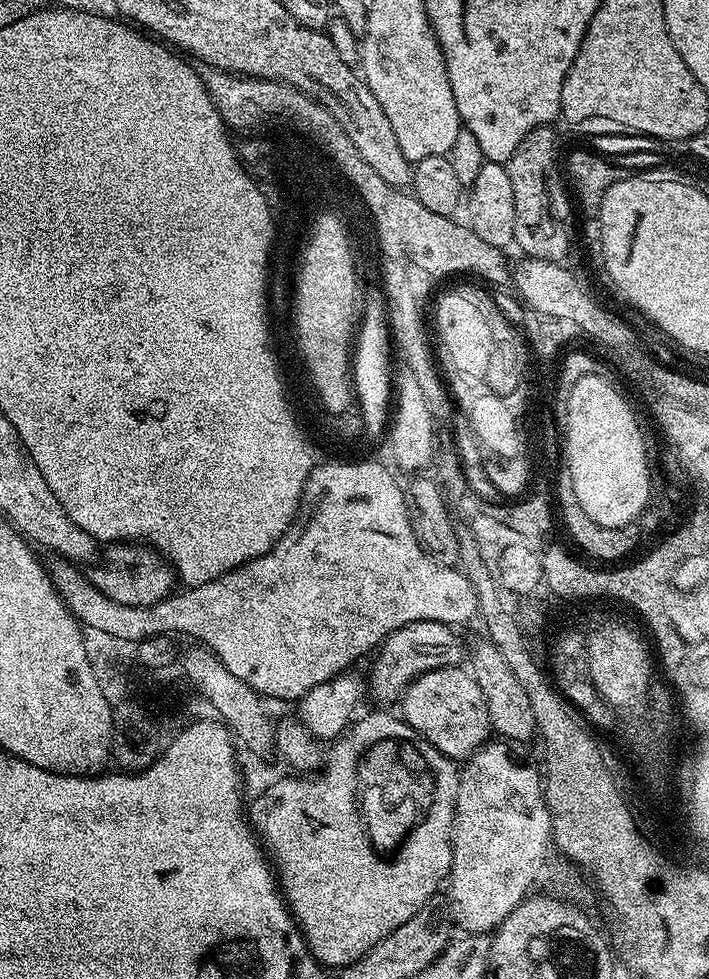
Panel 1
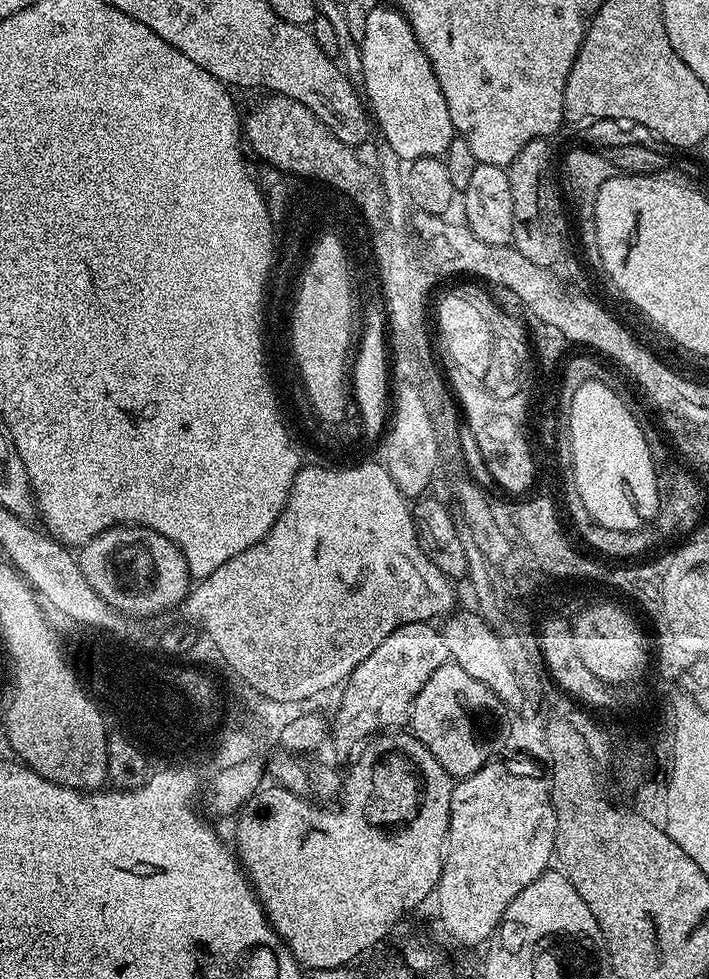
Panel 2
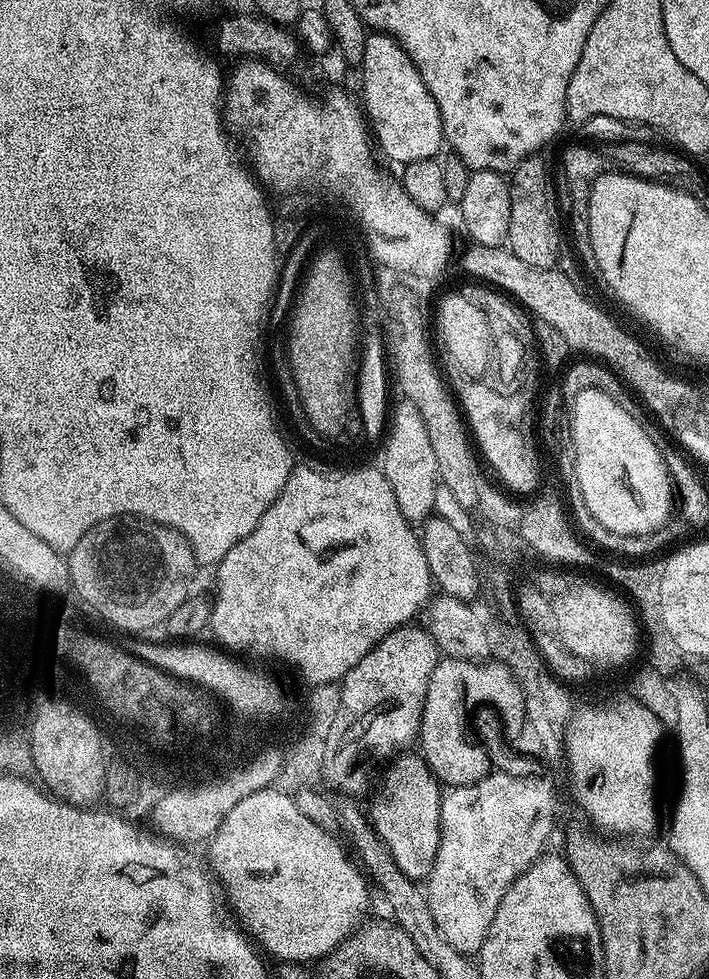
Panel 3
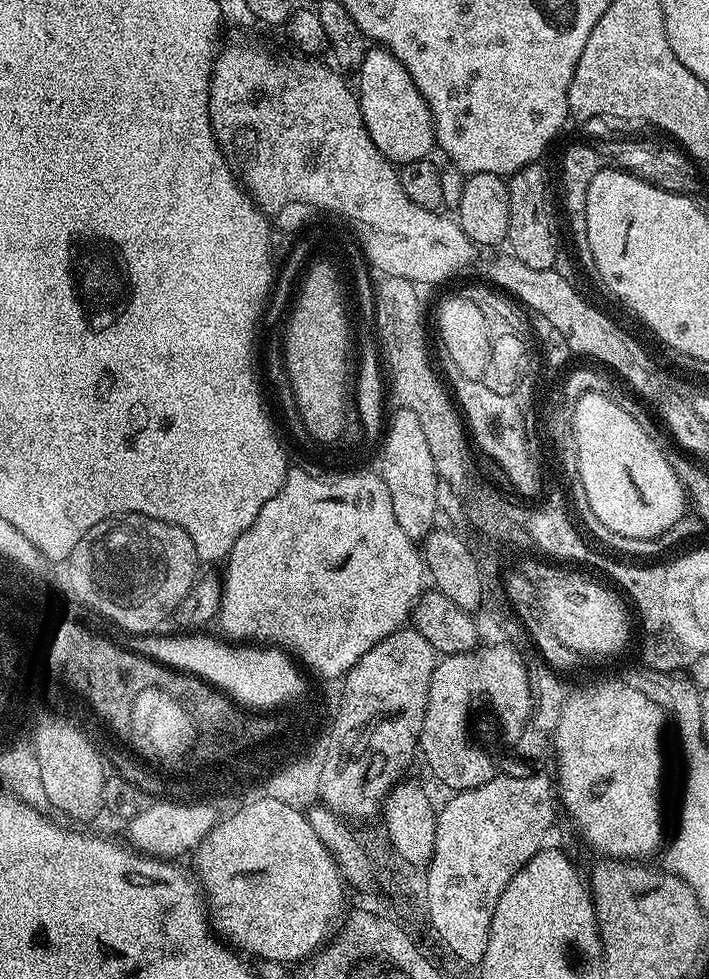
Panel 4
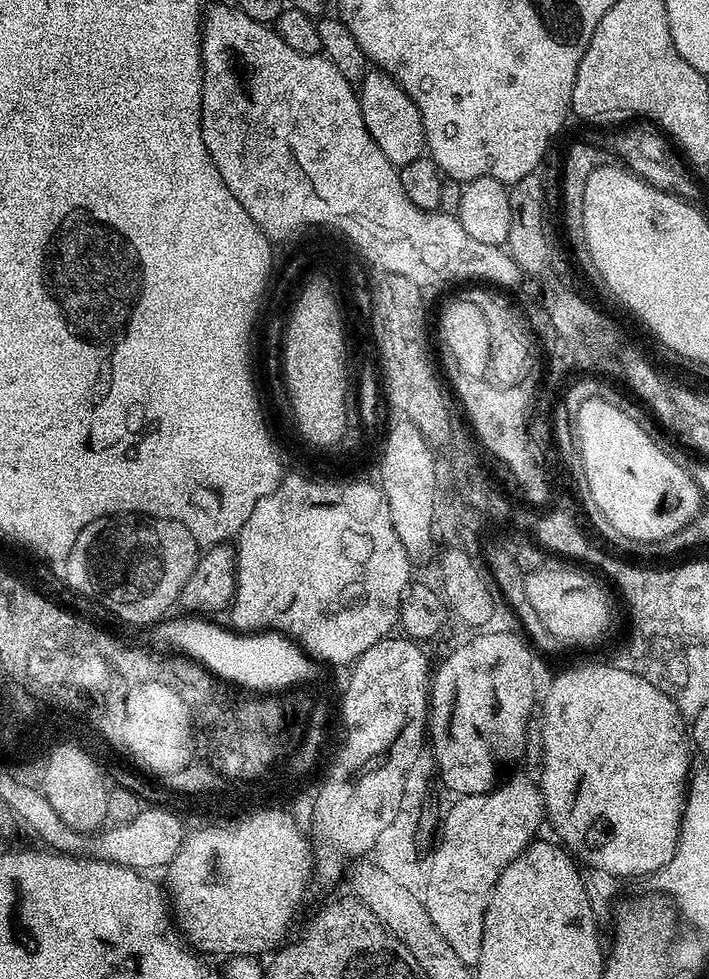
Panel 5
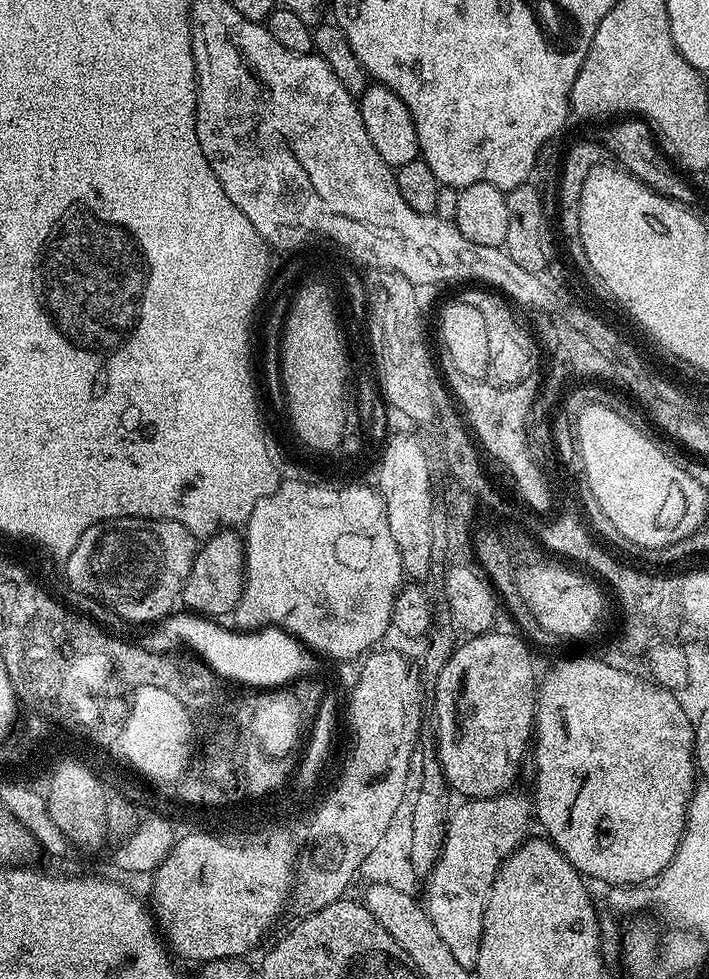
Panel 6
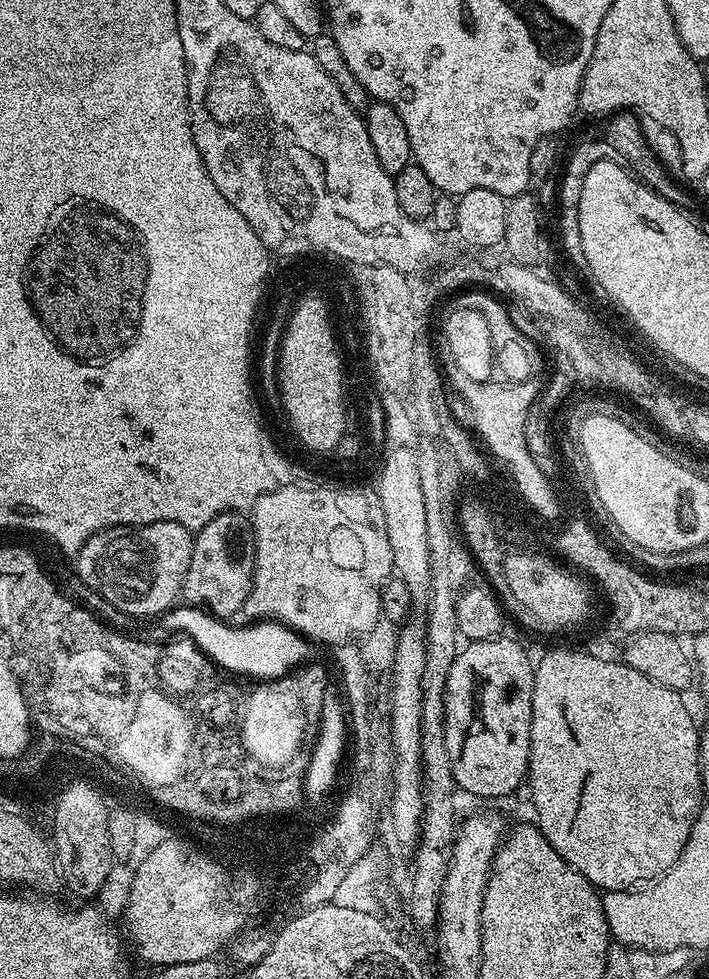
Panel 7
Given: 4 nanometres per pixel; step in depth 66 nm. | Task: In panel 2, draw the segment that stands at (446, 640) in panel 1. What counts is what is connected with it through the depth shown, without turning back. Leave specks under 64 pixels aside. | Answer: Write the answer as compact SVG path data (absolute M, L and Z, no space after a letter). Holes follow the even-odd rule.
M427 621L399 627L351 672L340 692L340 709L330 722L331 728L336 731L335 740L340 750L350 754L372 736L407 723L419 690L422 690L434 670L448 660L443 633L434 627Z

